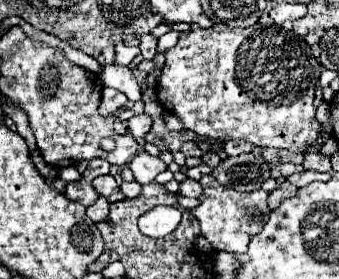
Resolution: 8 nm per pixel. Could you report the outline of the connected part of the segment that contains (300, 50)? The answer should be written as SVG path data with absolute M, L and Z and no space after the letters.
M217 23L209 29L201 29L201 27L191 27L191 31L187 33L181 33L177 45L169 51L165 51L165 67L161 71L161 77L159 77L159 83L157 83L157 97L159 97L159 103L173 115L181 117L185 127L189 131L195 131L197 135L201 137L207 137L207 139L219 139L219 141L229 141L229 139L243 139L243 141L251 141L253 145L257 147L279 147L279 149L287 149L287 151L295 151L295 153L303 153L305 147L313 145L319 137L319 131L321 131L321 125L319 121L315 119L315 105L313 105L313 99L315 99L315 87L317 87L317 81L319 81L319 73L321 73L321 63L319 59L315 59L311 55L311 47L307 45L307 41L295 33L289 33L285 31L283 27L277 27L277 25L271 25L271 27L265 27L261 23L257 25L251 25L251 27L227 27L225 23Z

